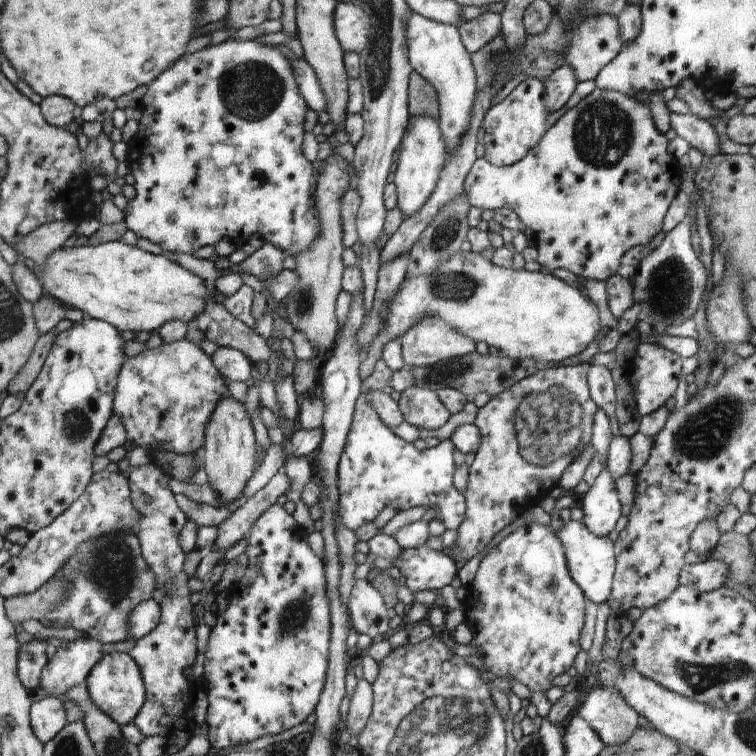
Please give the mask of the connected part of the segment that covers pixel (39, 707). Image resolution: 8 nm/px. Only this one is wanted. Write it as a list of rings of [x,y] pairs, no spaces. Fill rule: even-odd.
[[[46,697],[33,706],[33,727],[38,738],[47,745],[69,724],[64,702],[58,697]]]

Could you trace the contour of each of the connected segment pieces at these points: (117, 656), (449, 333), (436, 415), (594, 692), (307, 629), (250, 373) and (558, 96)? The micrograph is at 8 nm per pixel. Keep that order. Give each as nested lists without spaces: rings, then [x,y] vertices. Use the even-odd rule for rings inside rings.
[[[122,651],[105,654],[105,658],[92,669],[86,684],[95,703],[122,726],[136,722],[149,699],[142,667],[130,653]]]
[[[424,317],[400,338],[406,366],[430,367],[442,361],[469,355],[475,342],[450,328],[441,317]]]
[[[414,385],[403,390],[398,402],[402,416],[408,424],[418,429],[436,430],[446,424],[450,412],[441,404],[434,389],[418,388]]]
[[[614,687],[592,689],[577,715],[596,730],[605,746],[624,744],[640,728],[639,714]]]
[[[274,503],[250,528],[245,552],[249,563],[243,579],[236,585],[239,596],[230,600],[229,607],[212,628],[204,665],[210,695],[208,737],[218,750],[248,744],[264,734],[278,734],[302,724],[317,708],[329,668],[332,600],[328,596],[323,560],[312,550],[308,531],[284,507]]]
[[[220,346],[212,356],[222,374],[235,382],[246,382],[256,375],[256,365],[238,349]]]
[[[568,65],[557,68],[543,81],[546,88],[545,104],[550,113],[560,110],[566,104],[578,84],[576,73]]]

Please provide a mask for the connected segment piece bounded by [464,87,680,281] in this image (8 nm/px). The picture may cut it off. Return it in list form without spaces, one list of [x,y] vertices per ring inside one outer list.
[[[596,87],[591,94],[580,100],[573,108],[568,109],[552,127],[548,128],[544,138],[520,162],[499,167],[490,164],[484,157],[477,158],[468,171],[464,186],[467,190],[468,202],[472,207],[478,207],[489,212],[496,209],[510,209],[518,215],[525,227],[533,230],[535,247],[539,252],[537,261],[542,271],[550,273],[556,268],[566,268],[569,272],[574,273],[576,278],[593,278],[594,280],[606,281],[612,274],[616,274],[621,258],[628,250],[636,245],[647,245],[662,230],[662,220],[668,212],[670,202],[676,198],[678,188],[680,188],[676,184],[676,176],[680,176],[680,168],[674,164],[674,156],[668,154],[667,146],[668,140],[664,138],[664,134],[658,132],[648,106],[637,101],[635,97]]]

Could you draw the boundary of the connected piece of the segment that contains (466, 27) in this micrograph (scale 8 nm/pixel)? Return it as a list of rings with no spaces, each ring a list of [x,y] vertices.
[[[482,13],[474,19],[462,22],[458,30],[465,48],[473,54],[501,32],[501,14]]]

